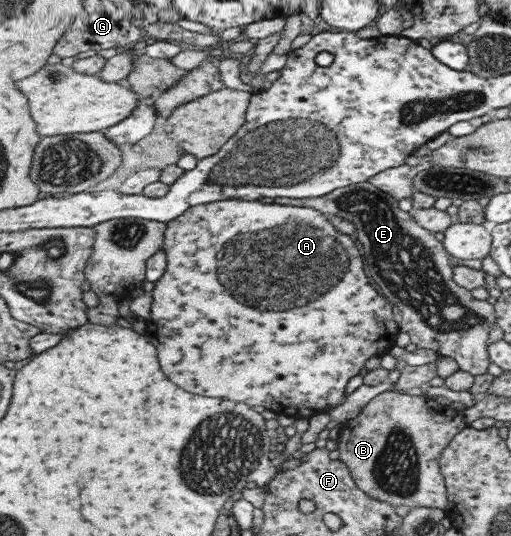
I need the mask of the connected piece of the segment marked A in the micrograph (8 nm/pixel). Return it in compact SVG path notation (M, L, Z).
M239 199L199 204L187 209L181 216L167 223L161 250L166 253L167 264L165 273L157 282L154 282L155 286L150 292L152 307L150 317L145 320L145 334L151 336L149 340L151 340L151 344L155 344L157 352L159 352L159 364L161 364L161 370L165 372L165 376L187 392L211 396L211 398L226 398L248 404L251 407L264 406L278 416L310 419L322 412L329 413L329 410L331 411L331 408L328 408L329 405L342 404L346 399L344 394L351 378L360 374L361 369L366 366L366 362L370 358L386 356L395 345L399 330L393 321L393 311L391 310L393 305L385 297L379 295L375 287L370 284L364 266L364 256L359 253L353 240L348 235L340 233L329 222L326 215L314 208L281 206L279 201L267 204L261 203L261 201Z

